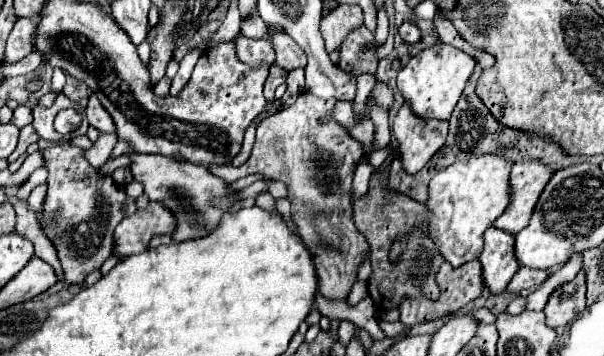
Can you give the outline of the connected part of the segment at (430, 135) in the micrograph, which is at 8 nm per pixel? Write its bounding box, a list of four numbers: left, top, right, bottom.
[393,103,447,175]

